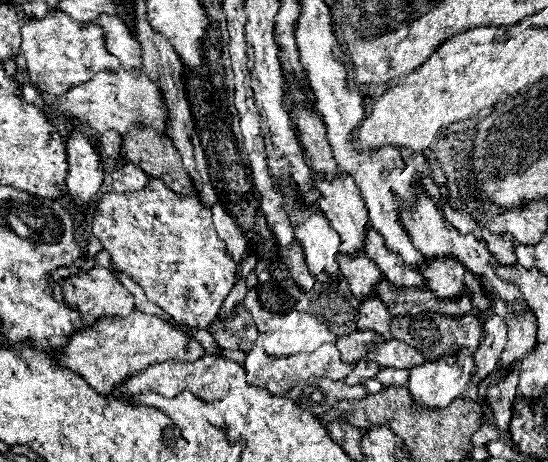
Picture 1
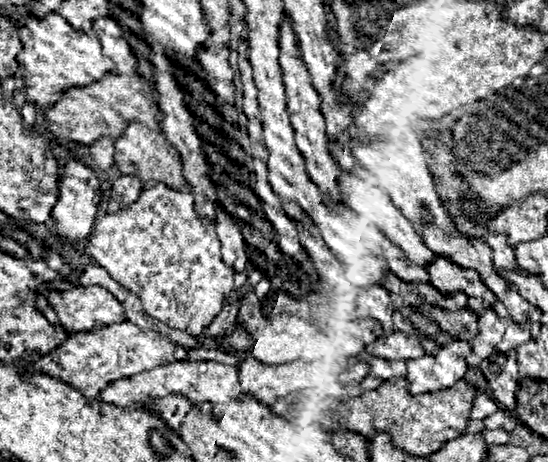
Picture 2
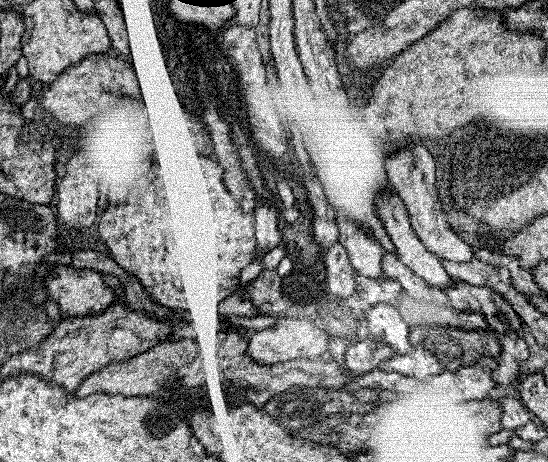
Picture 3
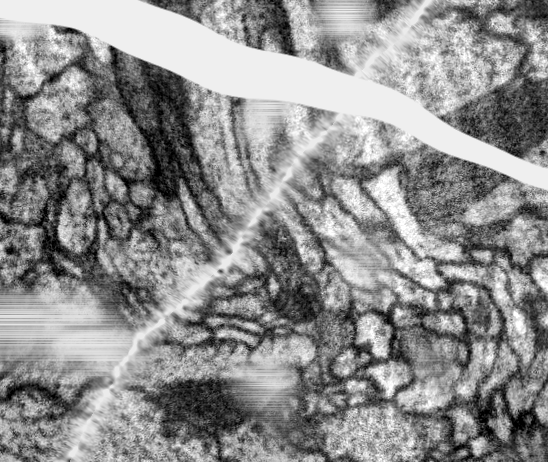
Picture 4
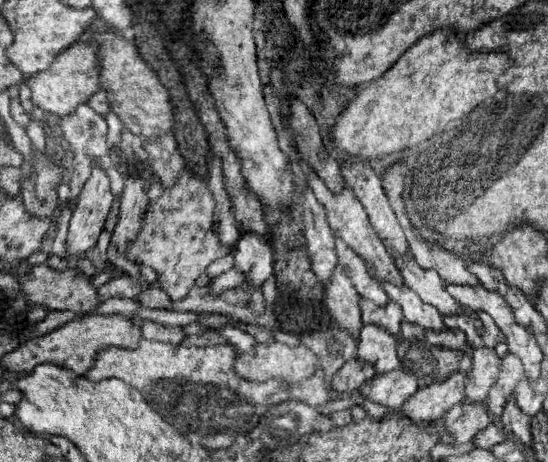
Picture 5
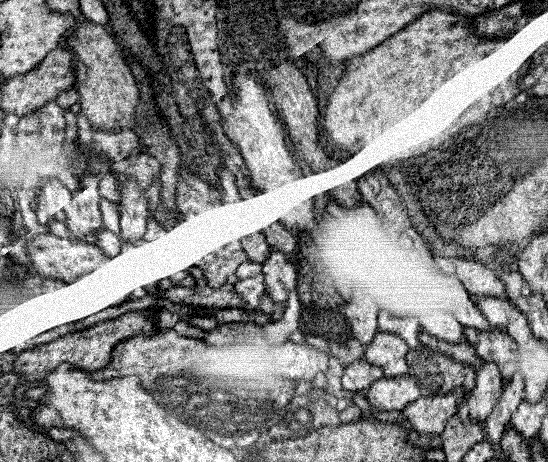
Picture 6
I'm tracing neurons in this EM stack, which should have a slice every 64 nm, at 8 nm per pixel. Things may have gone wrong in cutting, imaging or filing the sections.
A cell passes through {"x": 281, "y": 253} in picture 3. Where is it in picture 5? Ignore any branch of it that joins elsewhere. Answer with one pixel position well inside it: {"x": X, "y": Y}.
{"x": 233, "y": 278}

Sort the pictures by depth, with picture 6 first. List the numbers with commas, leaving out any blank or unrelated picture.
6, 5, 4, 3, 2, 1

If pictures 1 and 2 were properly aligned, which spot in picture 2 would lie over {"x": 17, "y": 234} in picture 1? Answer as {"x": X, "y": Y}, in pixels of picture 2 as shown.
{"x": 11, "y": 257}

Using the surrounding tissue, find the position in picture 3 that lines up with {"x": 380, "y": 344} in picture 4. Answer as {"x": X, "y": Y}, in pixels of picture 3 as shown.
{"x": 399, "y": 340}

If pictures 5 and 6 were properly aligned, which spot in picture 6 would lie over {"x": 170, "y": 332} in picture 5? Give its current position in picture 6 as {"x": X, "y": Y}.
{"x": 204, "y": 327}

